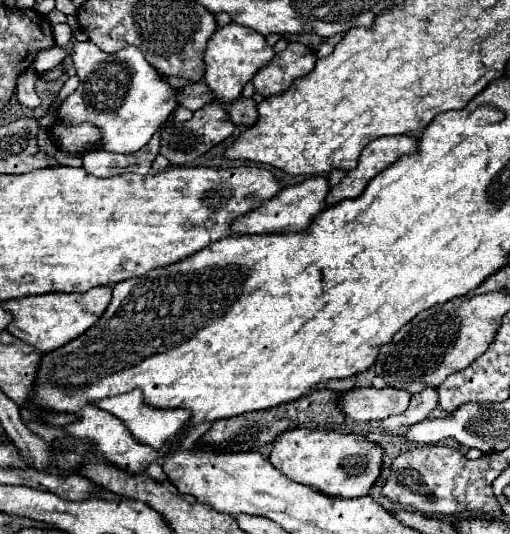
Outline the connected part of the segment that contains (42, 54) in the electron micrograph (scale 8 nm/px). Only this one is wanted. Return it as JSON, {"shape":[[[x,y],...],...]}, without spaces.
{"shape":[[[59,46],[39,51],[37,57],[35,57],[35,61],[33,61],[33,67],[37,69],[37,73],[45,73],[45,71],[53,69],[55,65],[59,65],[65,59],[65,55],[67,55],[67,51],[65,51],[65,48]]]}

